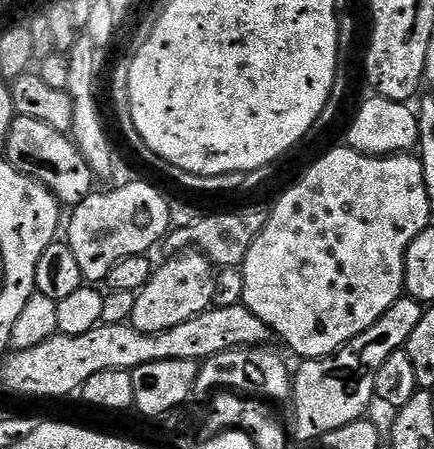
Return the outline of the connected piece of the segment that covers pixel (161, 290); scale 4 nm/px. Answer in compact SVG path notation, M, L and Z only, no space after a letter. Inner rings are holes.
M193 248L182 254L171 255L155 267L152 278L138 291L130 325L143 334L166 332L174 324L182 324L202 312L211 310L216 298L217 267L199 250Z

